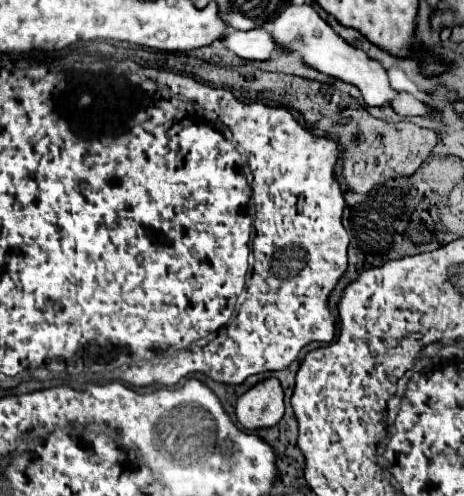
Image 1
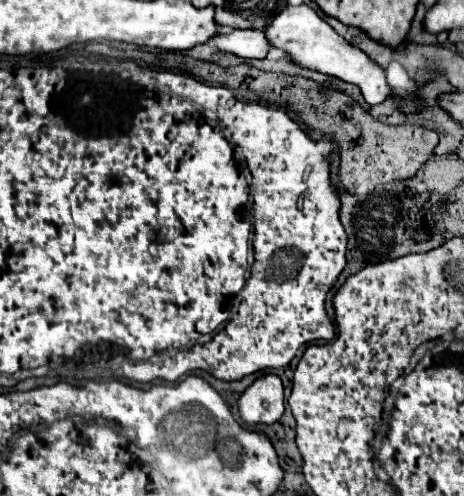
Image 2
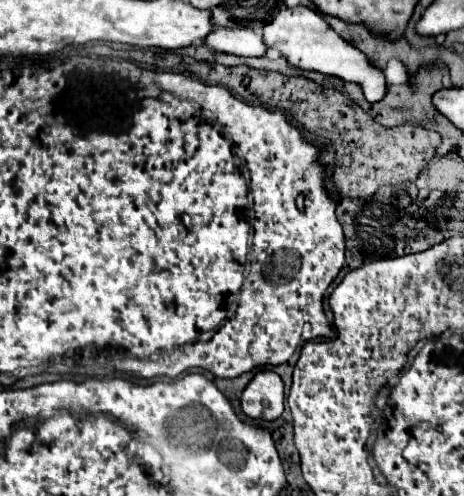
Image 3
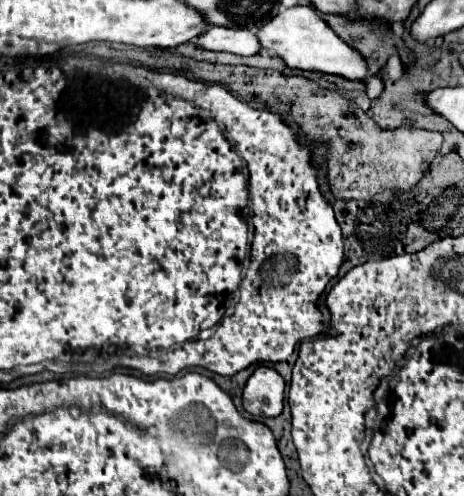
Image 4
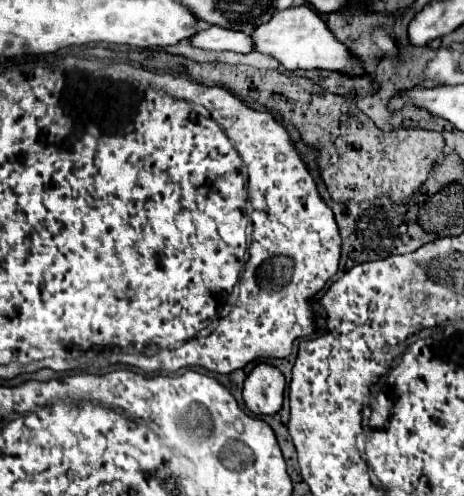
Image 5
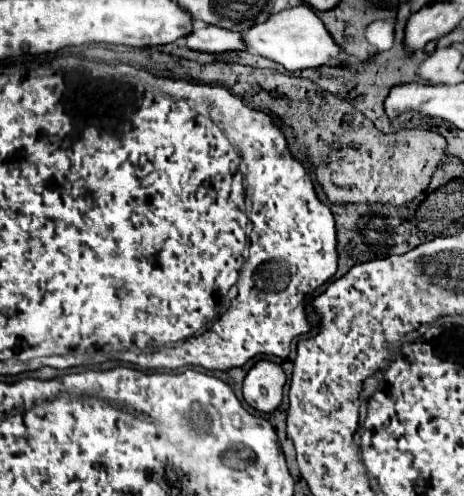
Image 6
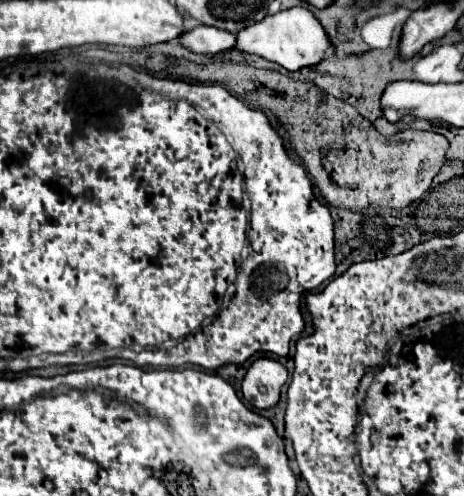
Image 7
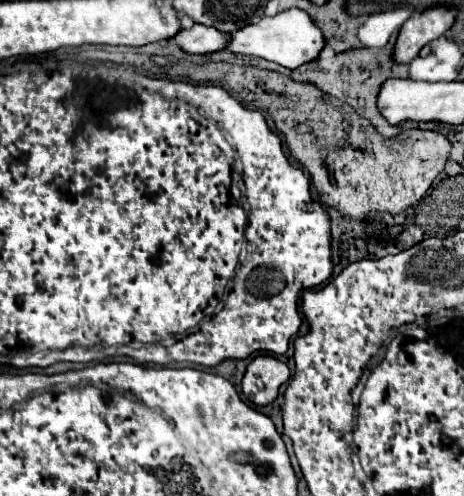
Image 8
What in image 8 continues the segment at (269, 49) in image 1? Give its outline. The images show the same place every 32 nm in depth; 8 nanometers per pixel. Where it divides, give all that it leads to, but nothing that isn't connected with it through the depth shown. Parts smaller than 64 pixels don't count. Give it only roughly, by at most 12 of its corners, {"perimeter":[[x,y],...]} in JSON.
{"perimeter":[[210,26],[180,30],[176,42],[188,54],[224,50],[232,38]]}

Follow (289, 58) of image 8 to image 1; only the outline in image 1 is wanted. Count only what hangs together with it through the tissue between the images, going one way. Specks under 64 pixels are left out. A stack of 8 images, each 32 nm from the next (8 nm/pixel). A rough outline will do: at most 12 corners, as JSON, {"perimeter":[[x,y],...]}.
{"perimeter":[[288,6],[272,38],[308,66],[354,84],[398,116],[432,108],[396,92],[384,66],[350,46],[310,6]]}

